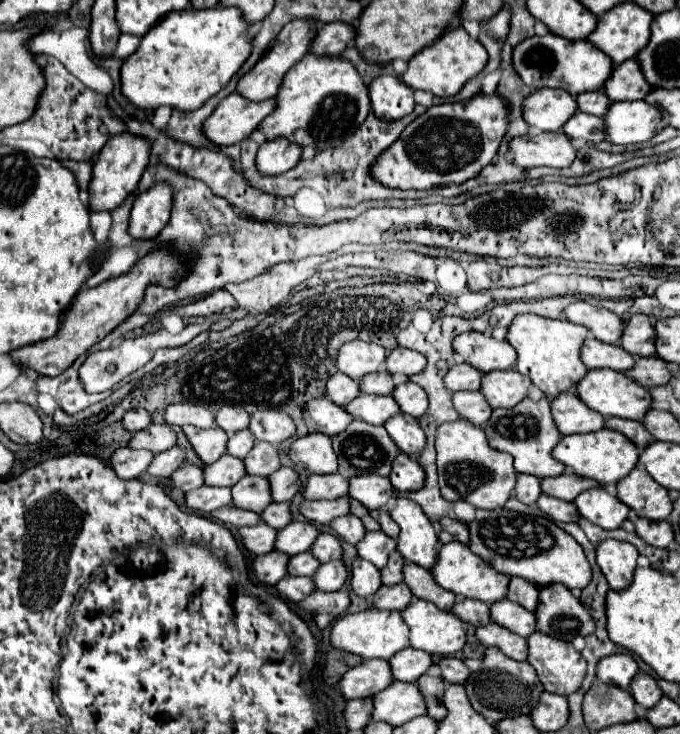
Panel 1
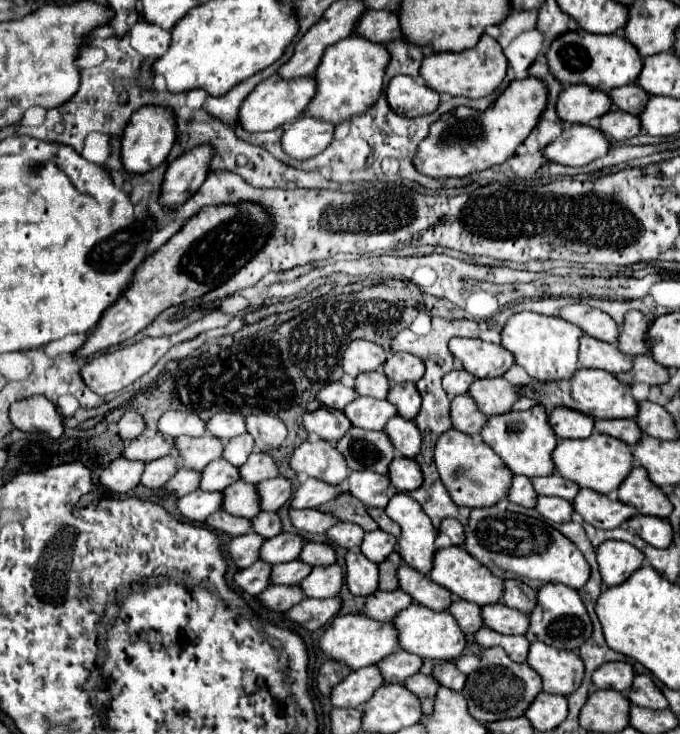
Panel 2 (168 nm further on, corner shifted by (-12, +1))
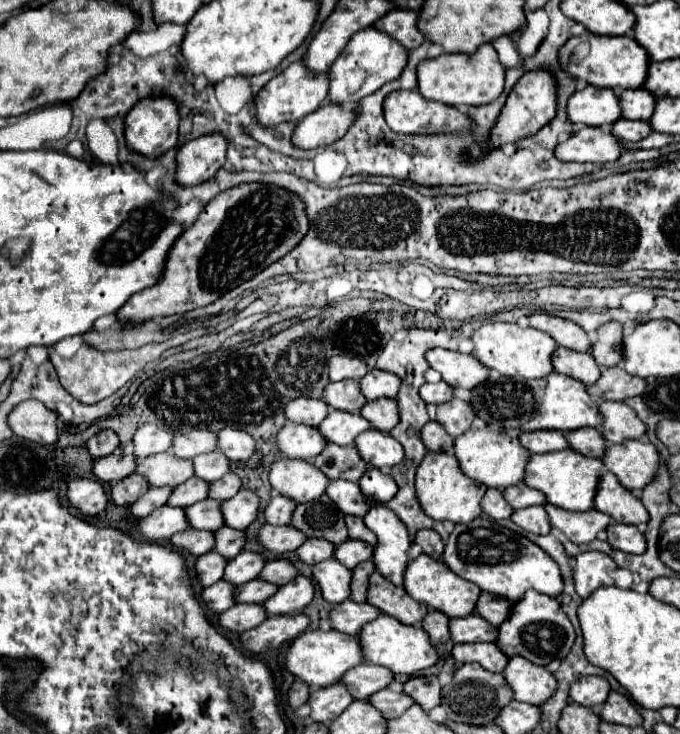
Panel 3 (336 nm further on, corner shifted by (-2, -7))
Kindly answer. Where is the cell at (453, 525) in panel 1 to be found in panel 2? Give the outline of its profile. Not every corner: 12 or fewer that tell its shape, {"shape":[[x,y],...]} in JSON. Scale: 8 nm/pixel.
{"shape":[[454,518],[442,520],[438,532],[454,546],[464,546],[464,528]]}

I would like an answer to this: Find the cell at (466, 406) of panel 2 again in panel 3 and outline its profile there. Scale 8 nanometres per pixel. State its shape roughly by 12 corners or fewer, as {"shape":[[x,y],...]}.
{"shape":[[430,420],[422,428],[426,448],[454,454],[454,438]]}

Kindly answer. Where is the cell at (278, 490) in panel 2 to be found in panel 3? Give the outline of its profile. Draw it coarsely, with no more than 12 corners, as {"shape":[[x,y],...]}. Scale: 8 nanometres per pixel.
{"shape":[[248,488],[222,504],[226,526],[248,528],[260,498]]}

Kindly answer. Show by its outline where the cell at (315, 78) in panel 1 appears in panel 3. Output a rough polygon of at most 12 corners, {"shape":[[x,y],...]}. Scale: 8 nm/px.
{"shape":[[364,28],[328,70],[332,104],[400,76],[406,50]]}

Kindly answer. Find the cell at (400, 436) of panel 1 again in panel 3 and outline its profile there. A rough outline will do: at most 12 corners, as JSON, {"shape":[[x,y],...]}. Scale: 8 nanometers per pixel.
{"shape":[[362,432],[356,446],[372,466],[388,472],[404,460],[402,444],[390,434]]}

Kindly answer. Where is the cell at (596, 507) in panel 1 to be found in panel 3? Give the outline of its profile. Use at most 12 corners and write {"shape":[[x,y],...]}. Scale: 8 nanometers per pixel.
{"shape":[[546,504],[552,526],[576,544],[592,542],[610,516]]}

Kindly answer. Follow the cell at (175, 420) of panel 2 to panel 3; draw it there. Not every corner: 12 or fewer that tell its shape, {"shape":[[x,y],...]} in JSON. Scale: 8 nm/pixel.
{"shape":[[144,424],[134,434],[134,454],[142,460],[172,448],[174,434]]}

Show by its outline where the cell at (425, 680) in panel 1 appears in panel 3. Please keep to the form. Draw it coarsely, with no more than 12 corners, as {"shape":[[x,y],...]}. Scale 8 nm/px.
{"shape":[[390,688],[370,696],[386,718],[398,718],[414,704]]}

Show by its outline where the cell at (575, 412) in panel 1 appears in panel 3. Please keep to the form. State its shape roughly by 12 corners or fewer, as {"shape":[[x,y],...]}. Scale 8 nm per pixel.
{"shape":[[532,430],[520,434],[532,454],[568,448],[564,432]]}

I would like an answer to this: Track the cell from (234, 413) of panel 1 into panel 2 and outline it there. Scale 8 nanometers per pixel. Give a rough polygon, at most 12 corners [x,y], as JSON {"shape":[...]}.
{"shape":[[236,412],[214,414],[206,432],[228,442],[246,432]]}

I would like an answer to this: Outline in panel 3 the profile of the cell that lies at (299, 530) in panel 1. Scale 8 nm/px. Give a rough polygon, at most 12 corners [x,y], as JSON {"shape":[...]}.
{"shape":[[240,552],[224,578],[240,586],[260,576],[266,556]]}

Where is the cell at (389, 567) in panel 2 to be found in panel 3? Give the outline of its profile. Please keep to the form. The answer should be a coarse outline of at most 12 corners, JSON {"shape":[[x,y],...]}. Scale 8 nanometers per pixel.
{"shape":[[374,562],[354,568],[352,600],[366,602],[368,578],[376,570]]}

